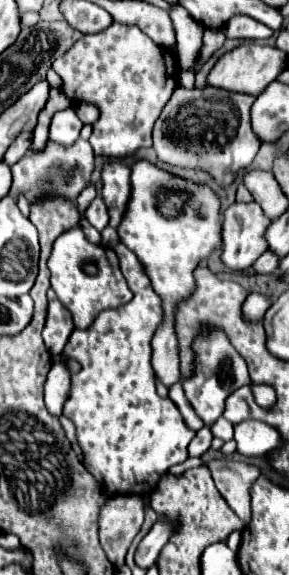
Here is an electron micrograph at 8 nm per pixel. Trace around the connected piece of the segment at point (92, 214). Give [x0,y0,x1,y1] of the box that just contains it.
[84,196,108,232]

